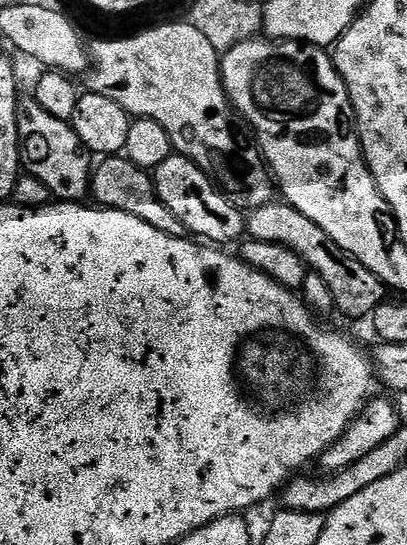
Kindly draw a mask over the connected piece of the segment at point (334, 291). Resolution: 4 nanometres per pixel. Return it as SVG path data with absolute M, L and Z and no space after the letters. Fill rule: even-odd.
M285 201L264 203L256 211L250 212L245 219L245 231L257 241L271 241L285 245L285 249L293 249L293 253L297 253L307 266L308 272L321 277L321 281L329 285L329 293L333 295L338 314L348 315L351 319L359 319L362 315L364 318L370 316L388 298L388 288L377 277L373 277L373 273L361 265L361 261L342 251L329 237L329 233L321 229L321 225L313 225L305 213L297 213L297 209Z

